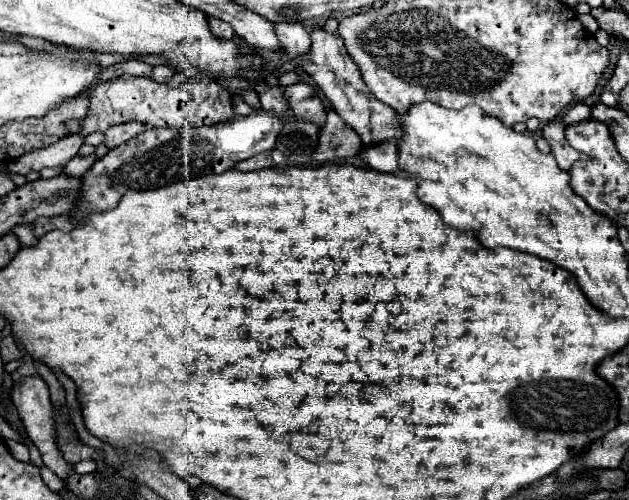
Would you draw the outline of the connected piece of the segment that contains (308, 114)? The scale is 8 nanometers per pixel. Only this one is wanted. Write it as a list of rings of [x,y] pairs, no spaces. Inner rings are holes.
[[[298,82],[298,84],[288,86],[284,95],[290,102],[292,112],[296,112],[296,116],[302,116],[302,118],[312,120],[316,124],[324,124],[326,110],[322,106],[322,100],[314,94],[312,86]]]

